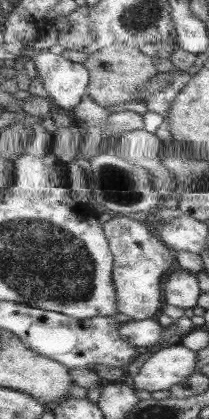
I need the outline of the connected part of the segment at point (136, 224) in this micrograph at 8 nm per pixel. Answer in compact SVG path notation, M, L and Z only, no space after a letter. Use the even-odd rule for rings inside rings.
M115 216L104 223L104 230L114 252L113 278L117 288L119 314L129 316L131 320L149 319L157 315L163 305L161 277L167 277L173 266L176 266L175 253L154 234L142 217Z

